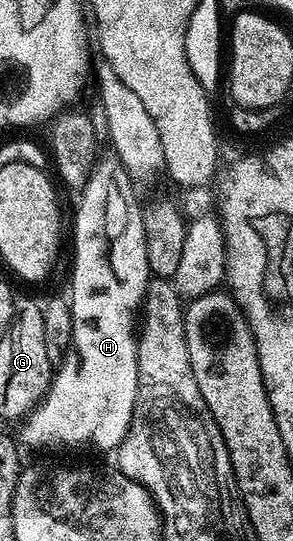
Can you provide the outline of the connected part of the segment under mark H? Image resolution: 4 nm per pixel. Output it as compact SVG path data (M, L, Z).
M115 156L110 158L100 157L91 167L91 174L87 177L87 183L78 191L79 203L75 206L75 255L71 258L71 315L73 316L73 332L71 333L70 349L75 350L75 375L70 378L67 374L56 373L51 380L51 387L47 394L39 402L38 406L22 419L17 438L24 447L32 446L35 450L51 450L54 446L96 446L99 450L114 451L123 442L127 429L133 416L133 408L137 400L137 388L139 387L139 343L137 341L137 315L140 313L143 300L147 296L147 283L153 275L149 268L147 249L145 248L145 228L143 227L143 212L140 199L135 199L135 190L131 187L133 178L127 173L125 167Z

